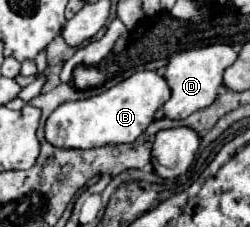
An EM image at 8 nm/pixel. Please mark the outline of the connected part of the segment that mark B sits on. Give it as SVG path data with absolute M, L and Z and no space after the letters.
M136 72L120 84L86 100L60 104L46 120L44 138L56 148L88 150L106 144L128 144L134 142L154 120L154 112L170 98L166 80L158 72Z

